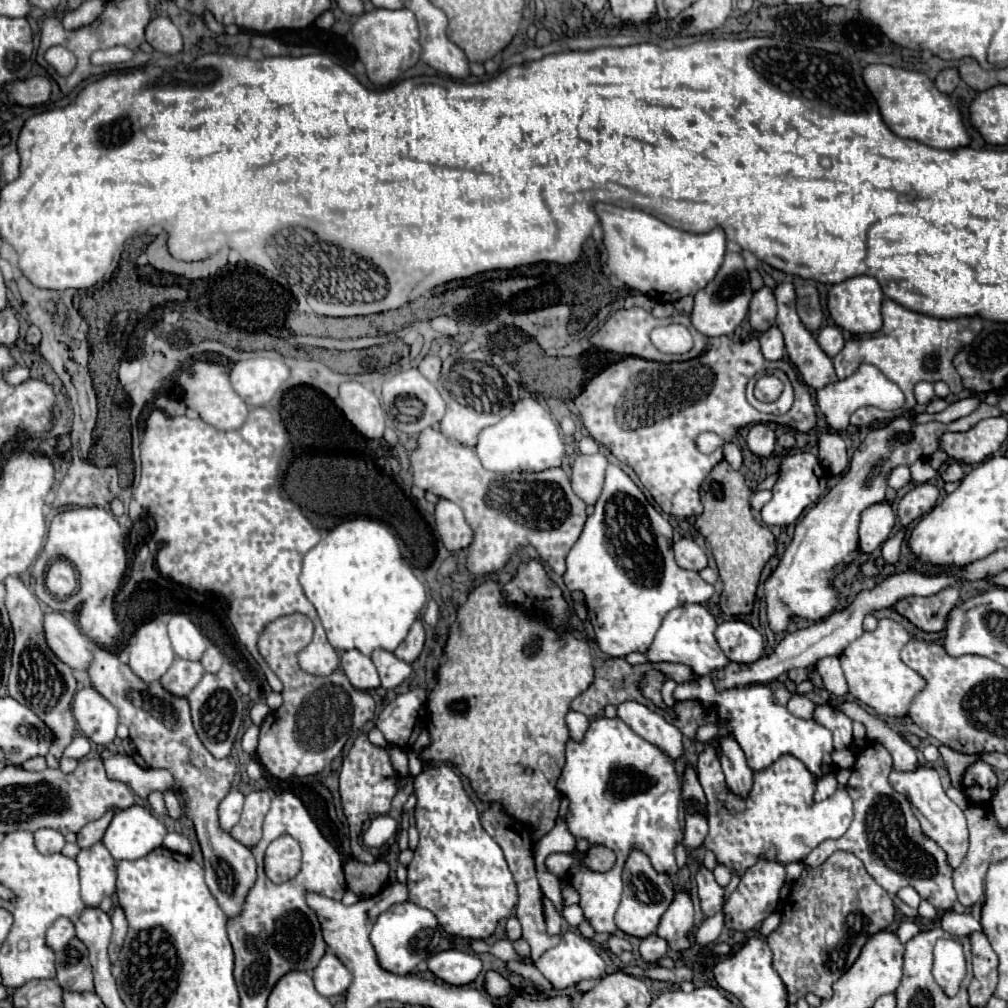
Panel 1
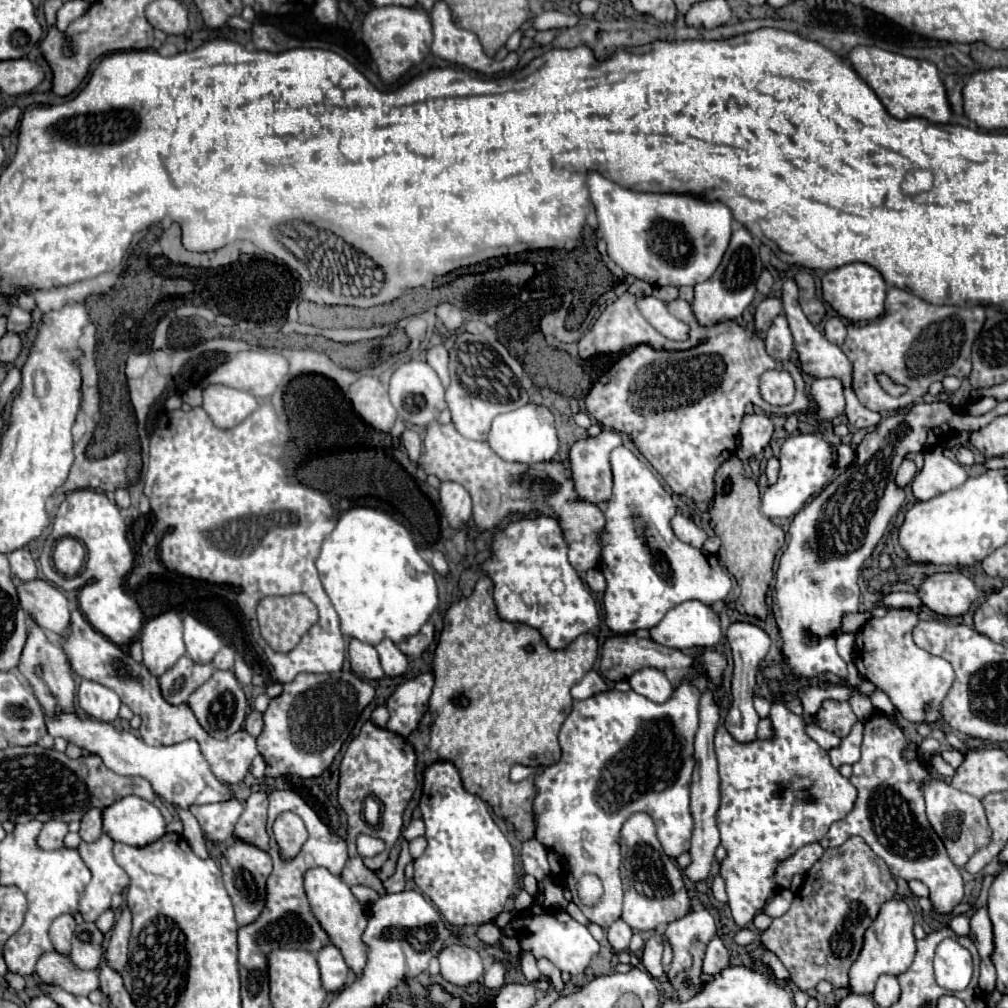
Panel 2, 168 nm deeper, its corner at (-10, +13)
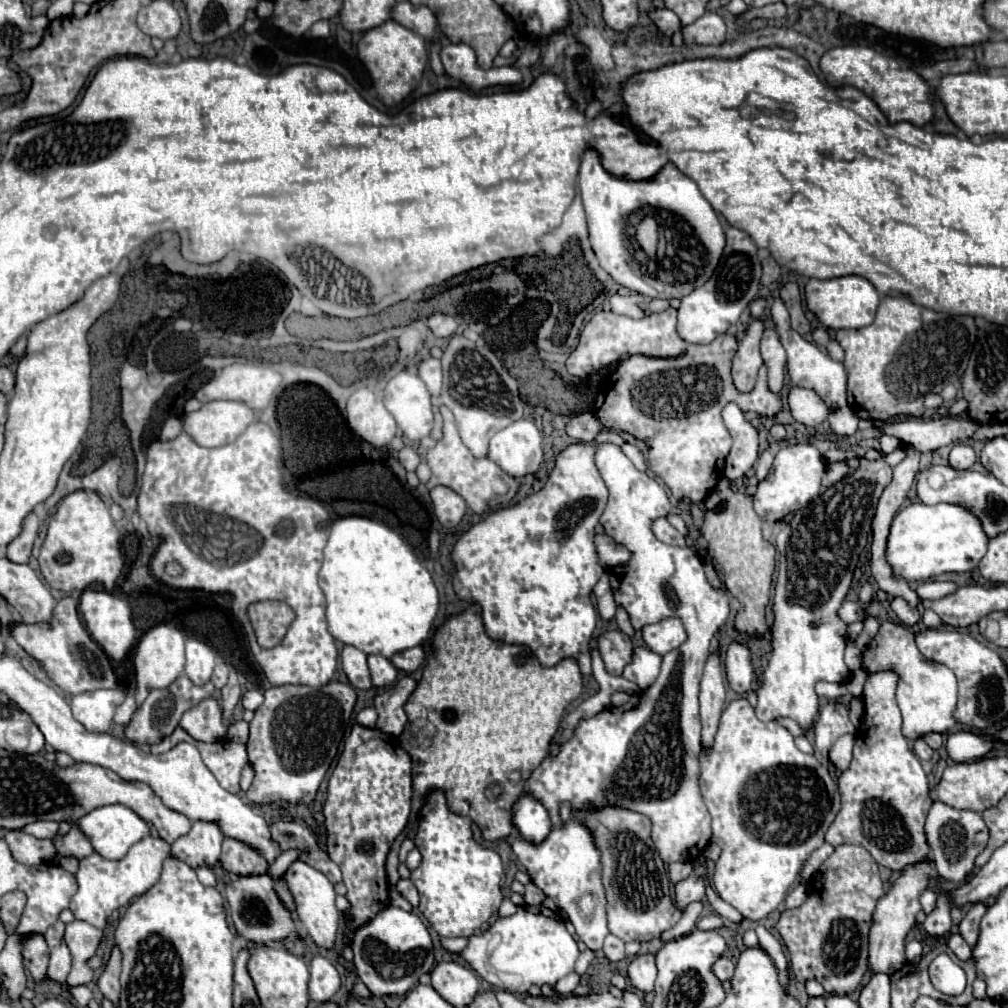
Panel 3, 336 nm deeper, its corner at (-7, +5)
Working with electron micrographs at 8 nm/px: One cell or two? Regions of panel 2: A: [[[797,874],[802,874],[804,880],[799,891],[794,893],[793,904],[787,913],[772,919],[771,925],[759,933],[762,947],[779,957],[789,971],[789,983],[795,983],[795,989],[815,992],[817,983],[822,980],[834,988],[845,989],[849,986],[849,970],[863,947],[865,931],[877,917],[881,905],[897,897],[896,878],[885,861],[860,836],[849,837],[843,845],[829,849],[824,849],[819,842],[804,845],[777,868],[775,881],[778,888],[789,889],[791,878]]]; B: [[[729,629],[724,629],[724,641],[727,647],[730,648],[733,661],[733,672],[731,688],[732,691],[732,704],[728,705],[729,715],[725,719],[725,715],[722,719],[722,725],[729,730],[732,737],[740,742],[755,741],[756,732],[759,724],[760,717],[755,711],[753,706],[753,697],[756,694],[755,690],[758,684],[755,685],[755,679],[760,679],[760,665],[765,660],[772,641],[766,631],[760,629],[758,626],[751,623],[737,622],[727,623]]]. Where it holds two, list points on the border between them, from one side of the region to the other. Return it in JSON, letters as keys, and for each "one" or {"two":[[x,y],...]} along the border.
{"A":{"two":[[824,849],[820,859],[803,875]]},"B":"one"}

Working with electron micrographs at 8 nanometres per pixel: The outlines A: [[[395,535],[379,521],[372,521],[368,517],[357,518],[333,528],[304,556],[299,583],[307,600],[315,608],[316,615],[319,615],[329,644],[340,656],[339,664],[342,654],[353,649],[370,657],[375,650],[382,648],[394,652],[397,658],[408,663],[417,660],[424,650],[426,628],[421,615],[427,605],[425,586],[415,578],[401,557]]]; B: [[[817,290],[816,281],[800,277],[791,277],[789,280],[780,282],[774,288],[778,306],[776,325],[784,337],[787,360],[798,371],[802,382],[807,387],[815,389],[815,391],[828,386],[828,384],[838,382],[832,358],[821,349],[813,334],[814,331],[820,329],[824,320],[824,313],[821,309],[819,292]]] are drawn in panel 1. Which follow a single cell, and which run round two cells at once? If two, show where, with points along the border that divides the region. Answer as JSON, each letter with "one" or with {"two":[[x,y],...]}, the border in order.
{"A":{"two":[[420,618],[410,626],[408,632],[394,651]]},"B":{"two":[[790,279],[795,288],[795,305],[798,318],[812,333]]}}

